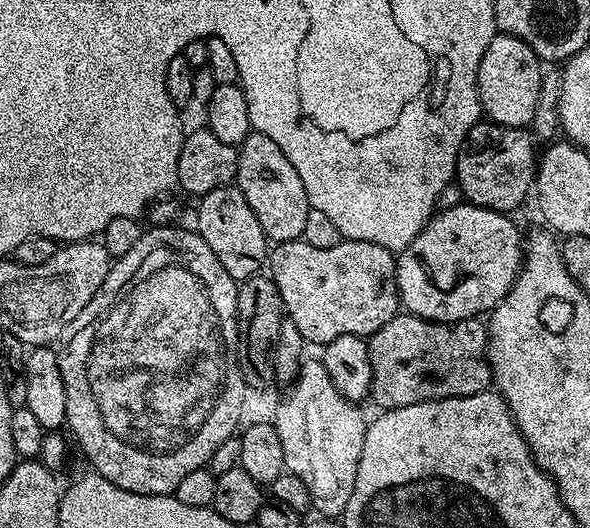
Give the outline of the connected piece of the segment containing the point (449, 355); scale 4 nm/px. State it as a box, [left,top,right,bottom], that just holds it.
[367,312,493,411]

